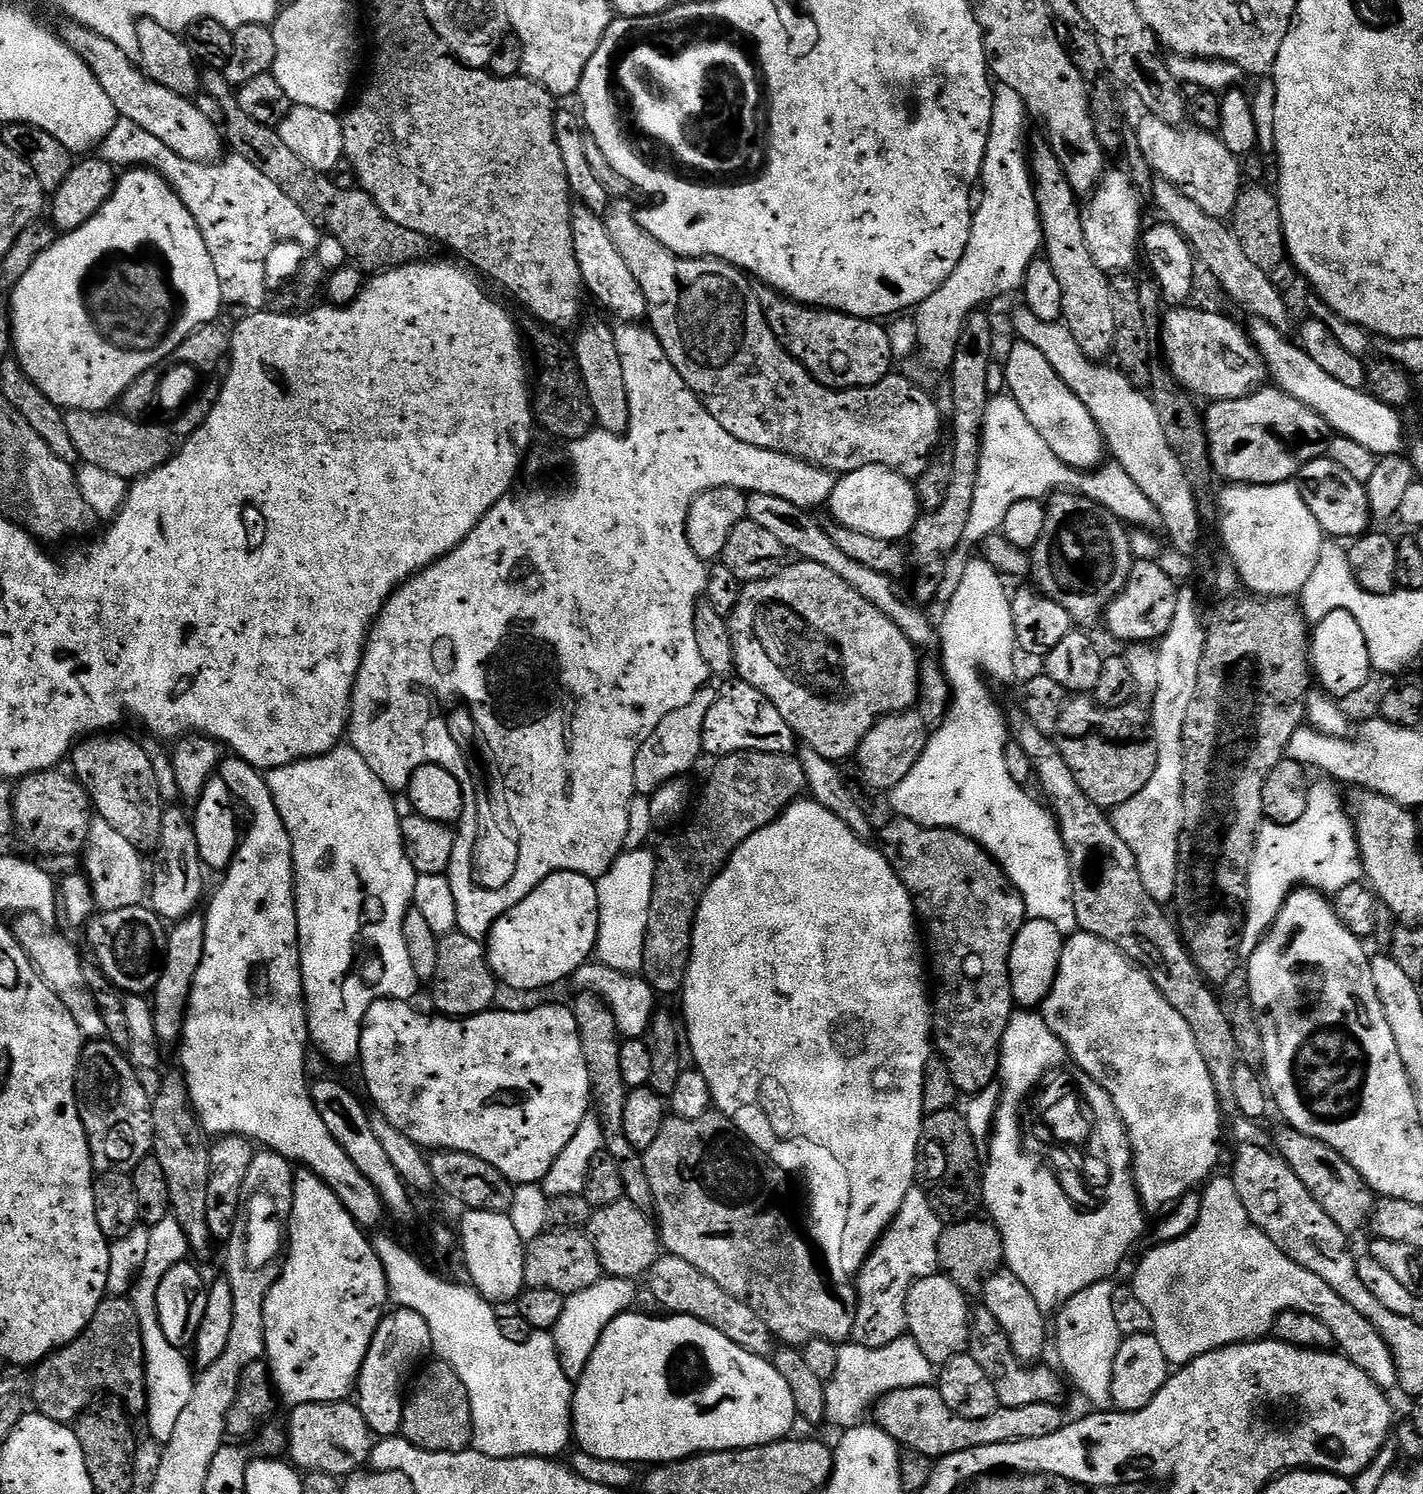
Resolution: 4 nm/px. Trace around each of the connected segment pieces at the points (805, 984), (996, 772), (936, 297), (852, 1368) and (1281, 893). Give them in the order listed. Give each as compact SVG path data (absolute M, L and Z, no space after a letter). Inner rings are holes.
M801 798L790 804L774 823L750 834L750 838L746 838L746 842L742 842L738 850L734 850L724 869L710 882L696 911L688 969L678 999L684 1007L682 1028L686 1033L686 1048L694 1068L706 1078L715 1111L740 1114L738 1120L742 1126L746 1120L744 1128L748 1135L754 1138L754 1132L758 1132L758 1144L762 1144L762 1148L768 1148L766 1120L762 1116L750 1114L774 1110L774 1118L783 1133L803 1132L817 1149L824 1150L844 1170L846 1178L842 1178L842 1204L852 1204L852 1220L848 1220L848 1232L844 1232L844 1257L840 1259L840 1268L855 1277L861 1266L867 1262L868 1255L880 1240L881 1234L892 1225L906 1194L914 1186L920 1125L926 1115L923 1108L923 1072L926 1070L928 1058L934 1052L933 1005L930 1003L926 956L922 951L916 908L912 905L912 896L906 886L879 847L858 839L850 826L846 826L846 822L834 818L830 810L826 810L815 800ZM736 1076L752 1076L747 1091L756 1096L756 1106L752 1106L754 1100L749 1094L743 1095L741 1101L736 1102Z
M976 558L965 566L940 624L938 620L938 644L940 640L940 652L944 655L942 667L948 676L948 685L952 688L948 716L929 735L910 774L906 774L906 778L902 778L902 782L898 782L898 786L890 790L890 799L893 813L899 819L921 824L926 829L949 828L968 836L975 844L982 845L1008 875L1008 881L1020 891L1025 913L1031 919L1051 922L1067 938L1077 931L1068 852L1064 849L1060 829L1056 827L1051 811L1041 801L1040 805L1027 792L1027 787L1010 778L1004 757L1004 747L1010 741L1006 712L996 705L996 700L980 673L989 672L996 680L1008 680L1016 668L1018 649L1014 634L1012 598L1010 588L1004 584L1007 584L1005 577L982 558Z
M996 84L992 93L992 121L990 122L990 134L988 135L988 145L986 146L986 154L984 155L984 165L980 171L979 183L984 184L984 193L979 193L978 203L975 205L972 213L972 225L970 226L970 242L966 242L966 254L962 254L962 262L958 262L958 266L954 270L954 274L950 274L950 278L946 278L946 282L942 282L942 286L938 286L938 290L934 290L934 294L930 294L930 298L926 298L914 312L914 321L917 328L917 344L919 355L924 355L922 358L923 363L927 365L929 369L942 368L942 370L948 370L952 364L952 359L955 356L955 348L958 346L959 334L962 330L962 326L966 322L966 318L971 312L983 309L984 304L991 302L995 296L1000 296L1003 292L1012 292L1021 287L1024 283L1024 275L1026 270L1032 264L1032 261L1037 259L1038 253L1042 248L1042 237L1040 235L1040 215L1038 214L1038 206L1036 205L1036 190L1032 187L1032 173L1030 171L1030 156L1026 151L1026 144L1024 148L1024 135L1028 132L1028 124L1030 125L1030 117L1028 109L1024 106L1024 100L1018 98L1018 93L1014 90L1010 90L1010 86L1005 84Z
M907 1334L890 1342L887 1346L864 1347L855 1342L846 1342L839 1347L838 1367L834 1378L825 1383L825 1423L839 1430L859 1427L862 1418L873 1404L886 1393L894 1390L929 1387L936 1376L933 1364L922 1353L912 1336Z
M1324 782L1328 784L1316 784L1313 783L1308 790L1308 801L1306 802L1306 814L1302 814L1302 818L1298 818L1298 822L1293 824L1274 824L1271 822L1264 822L1260 825L1260 833L1256 835L1256 849L1252 855L1252 861L1248 867L1248 906L1244 914L1244 926L1240 933L1240 954L1241 957L1247 958L1254 954L1254 950L1259 946L1264 935L1267 934L1272 923L1278 918L1278 914L1282 910L1282 906L1287 902L1289 896L1293 892L1297 891L1301 886L1311 888L1321 894L1334 894L1338 890L1346 890L1346 886L1351 884L1361 883L1364 875L1364 867L1360 861L1360 847L1356 841L1356 826L1351 816L1346 811L1345 801L1342 796L1336 793L1337 785L1332 782Z

